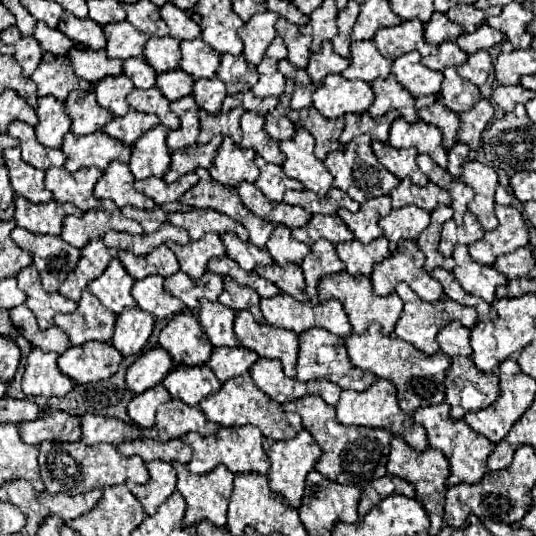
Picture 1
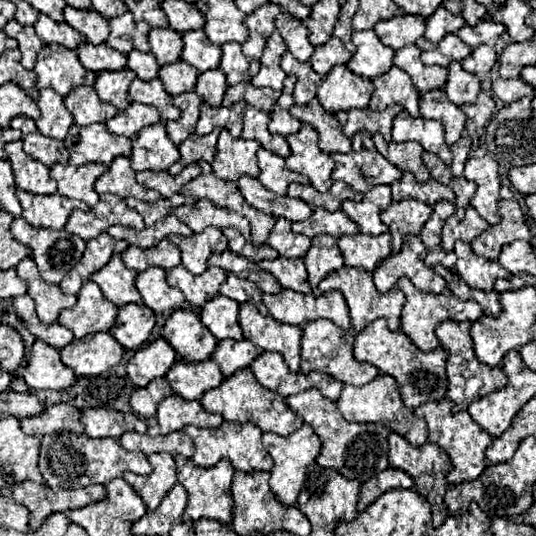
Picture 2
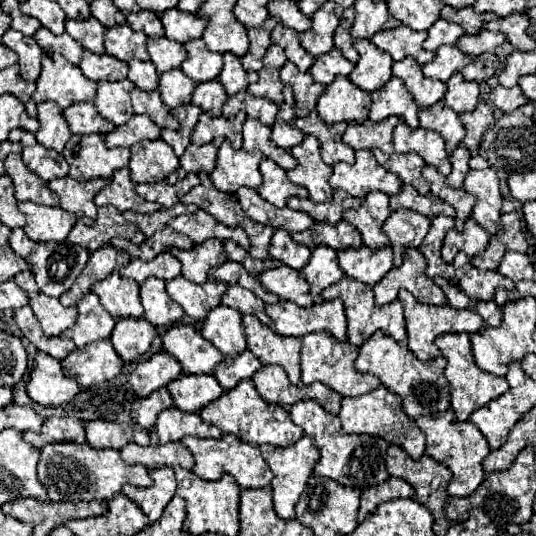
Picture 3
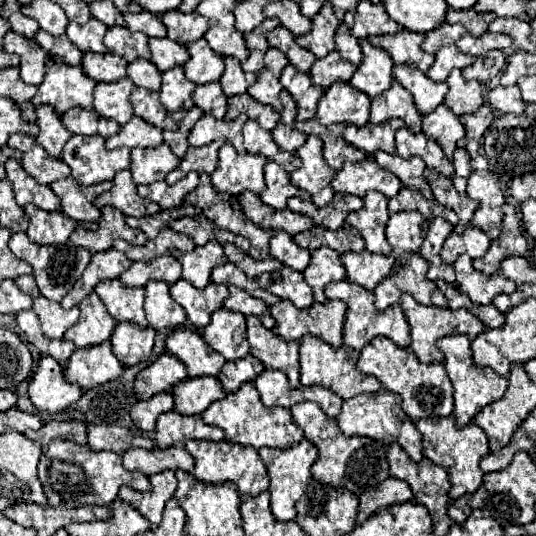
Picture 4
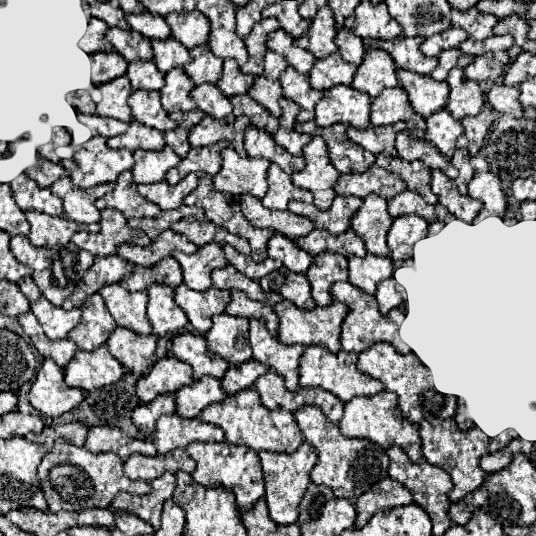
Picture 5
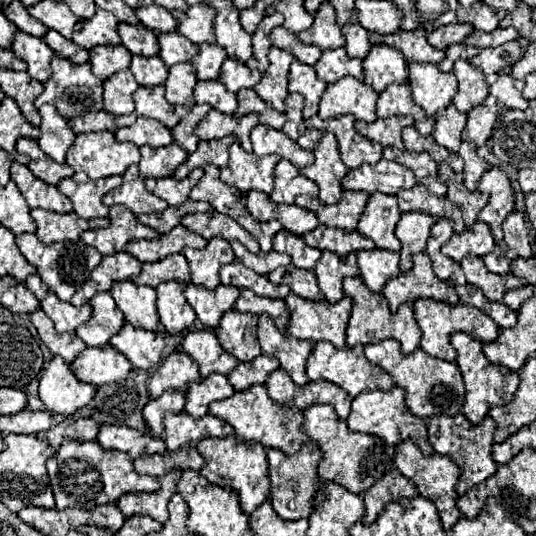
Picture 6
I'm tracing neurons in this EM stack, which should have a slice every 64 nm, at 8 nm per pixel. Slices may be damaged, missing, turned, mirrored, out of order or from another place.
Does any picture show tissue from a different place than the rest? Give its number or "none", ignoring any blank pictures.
none

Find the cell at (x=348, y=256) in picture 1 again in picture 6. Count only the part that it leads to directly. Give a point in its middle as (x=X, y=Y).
(x=376, y=267)

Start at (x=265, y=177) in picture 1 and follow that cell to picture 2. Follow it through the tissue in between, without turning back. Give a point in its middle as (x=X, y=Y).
(x=274, y=175)

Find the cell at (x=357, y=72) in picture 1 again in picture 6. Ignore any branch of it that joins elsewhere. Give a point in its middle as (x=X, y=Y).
(x=383, y=67)

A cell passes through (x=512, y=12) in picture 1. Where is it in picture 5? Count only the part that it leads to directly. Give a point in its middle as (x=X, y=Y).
(x=517, y=26)

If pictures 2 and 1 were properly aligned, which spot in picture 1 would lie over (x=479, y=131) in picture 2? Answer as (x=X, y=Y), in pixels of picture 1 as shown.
(x=478, y=139)

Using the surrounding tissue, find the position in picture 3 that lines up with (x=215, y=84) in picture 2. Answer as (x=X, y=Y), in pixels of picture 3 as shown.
(x=214, y=93)

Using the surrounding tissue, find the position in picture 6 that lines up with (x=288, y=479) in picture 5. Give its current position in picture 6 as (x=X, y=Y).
(x=296, y=471)

